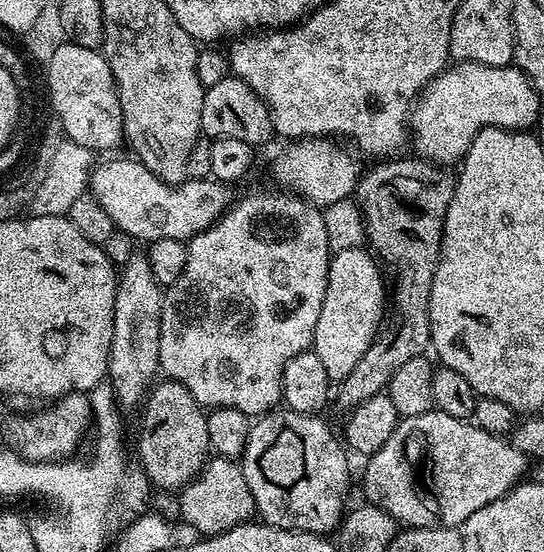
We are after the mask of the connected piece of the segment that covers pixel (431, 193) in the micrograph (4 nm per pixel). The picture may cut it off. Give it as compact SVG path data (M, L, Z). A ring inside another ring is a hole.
M375 163L372 165L375 166L368 173L366 170L360 176L357 186L357 204L359 213L363 217L365 241L370 252L376 258L382 253L393 253L399 259L399 263L403 267L403 275L401 275L401 283L393 286L399 292L399 301L395 305L401 305L401 309L405 309L403 313L407 313L407 315L396 315L392 312L386 325L389 326L389 335L395 333L393 339L389 339L385 343L385 349L379 355L377 355L377 345L371 345L369 351L365 351L365 355L361 355L361 359L357 359L353 371L349 371L349 375L345 375L345 379L338 382L339 405L344 411L350 411L356 405L364 403L365 400L382 394L391 381L391 376L397 371L397 367L409 363L409 359L422 357L428 352L431 344L431 321L427 318L427 308L431 294L431 280L439 262L439 253L443 249L443 221L437 221L437 213L441 219L441 211L444 211L441 207L441 199L445 196L446 190L439 185L427 186L427 195L430 201L437 201L437 197L439 197L439 209L435 203L435 209L431 207L431 215L427 209L427 215L425 215L425 211L421 211L423 219L413 221L413 215L405 213L397 205L397 197L403 191L401 185L390 183L389 191L383 189L383 184L389 181L389 169L383 166L386 164Z

